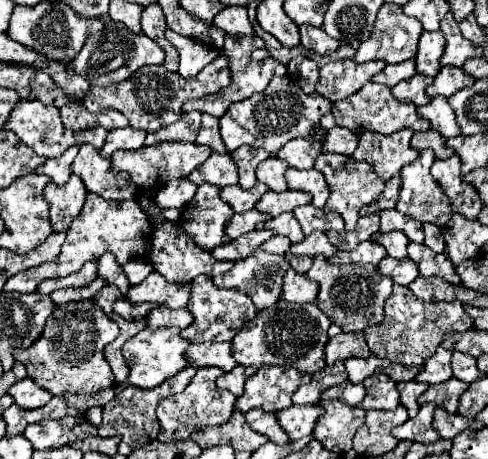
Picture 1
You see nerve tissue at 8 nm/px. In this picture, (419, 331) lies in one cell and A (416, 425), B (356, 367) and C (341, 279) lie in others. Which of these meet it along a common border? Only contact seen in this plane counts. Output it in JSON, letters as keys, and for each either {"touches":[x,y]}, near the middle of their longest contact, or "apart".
{"A":"apart","B":{"touches":[379,357]},"C":{"touches":[383,310]}}

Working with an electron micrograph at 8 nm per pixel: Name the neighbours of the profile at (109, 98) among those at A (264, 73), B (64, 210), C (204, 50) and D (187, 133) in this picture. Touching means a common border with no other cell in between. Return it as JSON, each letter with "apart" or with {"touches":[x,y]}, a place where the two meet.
{"A":{"touches":[218,90]},"B":"apart","C":{"touches":[199,71]},"D":{"touches":[166,125]}}

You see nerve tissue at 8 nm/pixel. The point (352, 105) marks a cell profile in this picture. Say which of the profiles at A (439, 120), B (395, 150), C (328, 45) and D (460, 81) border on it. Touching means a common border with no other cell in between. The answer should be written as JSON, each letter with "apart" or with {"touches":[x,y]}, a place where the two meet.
{"A":{"touches":[423,117]},"B":{"touches":[389,133]},"C":"apart","D":"apart"}

